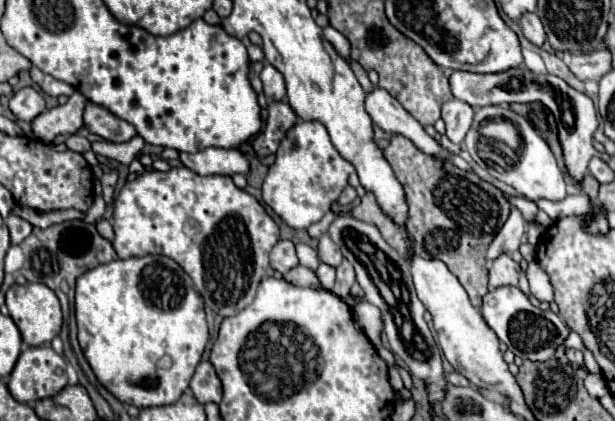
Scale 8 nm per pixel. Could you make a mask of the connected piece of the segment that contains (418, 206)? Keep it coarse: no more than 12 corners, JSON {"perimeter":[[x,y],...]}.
{"perimeter":[[402,135],[382,153],[404,189],[396,225],[366,193],[352,217],[404,257],[444,261],[480,309],[486,249],[512,209],[476,173]]}

